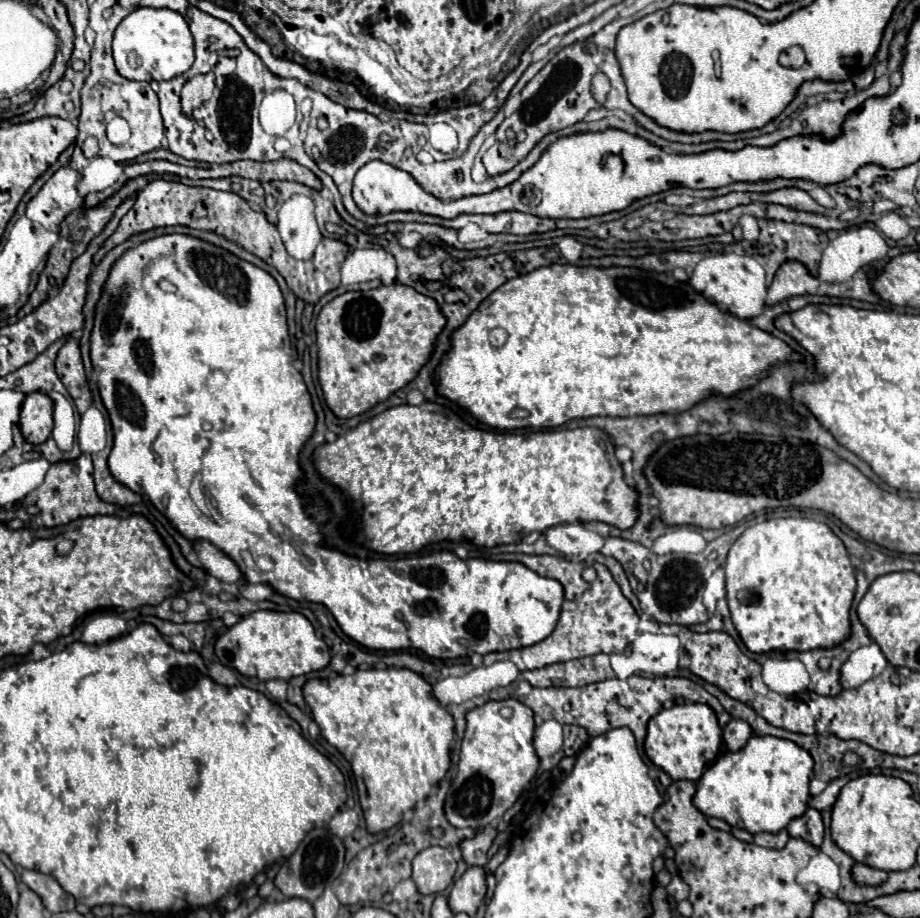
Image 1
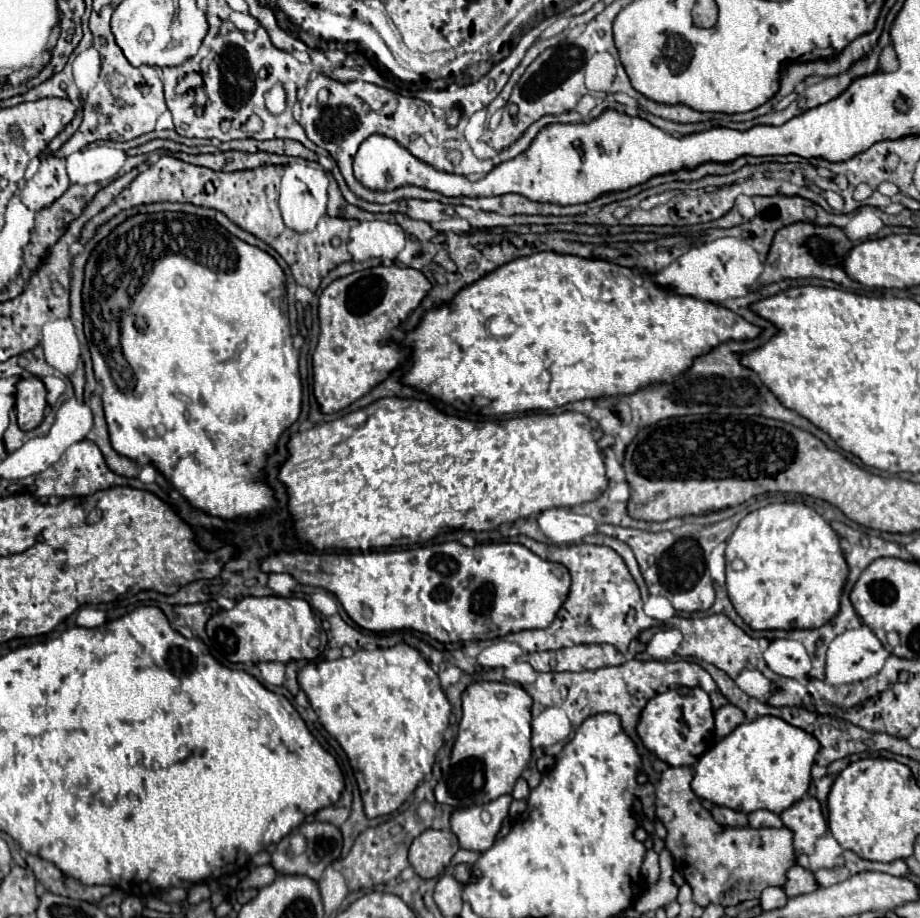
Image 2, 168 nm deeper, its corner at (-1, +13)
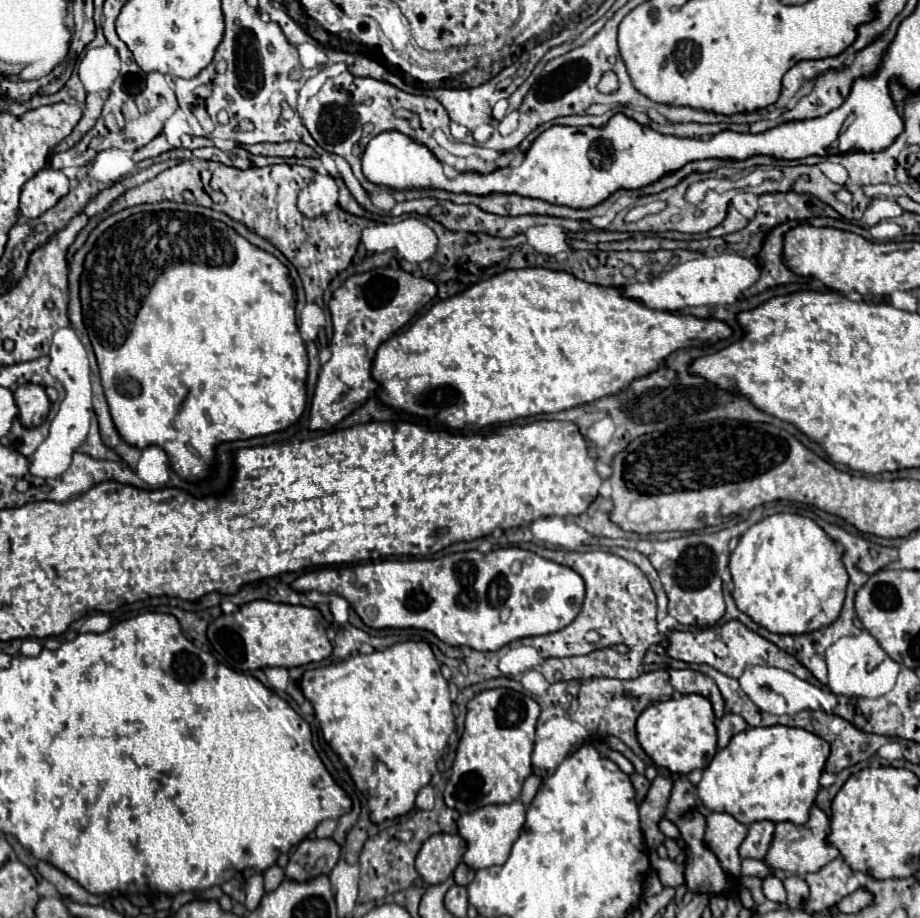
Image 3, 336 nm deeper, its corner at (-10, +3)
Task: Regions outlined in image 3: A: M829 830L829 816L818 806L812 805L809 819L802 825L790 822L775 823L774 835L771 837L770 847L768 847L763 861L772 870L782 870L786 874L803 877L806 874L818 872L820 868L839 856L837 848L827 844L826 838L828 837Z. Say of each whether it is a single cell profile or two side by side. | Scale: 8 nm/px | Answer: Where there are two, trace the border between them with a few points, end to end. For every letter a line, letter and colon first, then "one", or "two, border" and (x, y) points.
A: one

